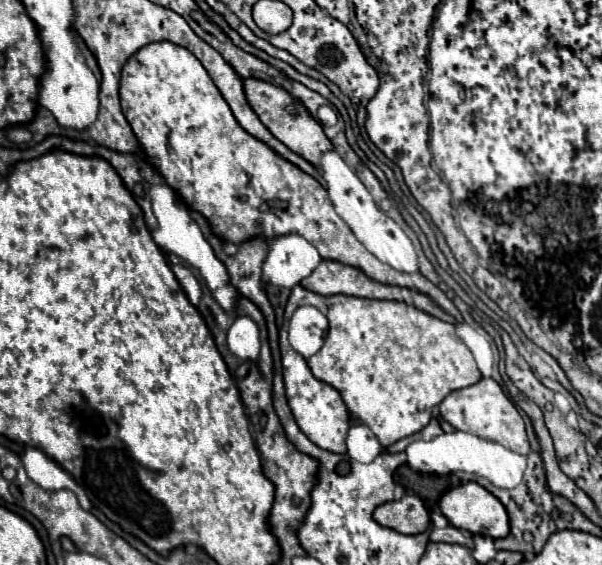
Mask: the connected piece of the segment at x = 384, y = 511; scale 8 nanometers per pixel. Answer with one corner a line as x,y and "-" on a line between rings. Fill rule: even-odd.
405,494
401,500
381,504
373,512
373,518
377,524
401,534
419,534
429,528
429,512
415,494

